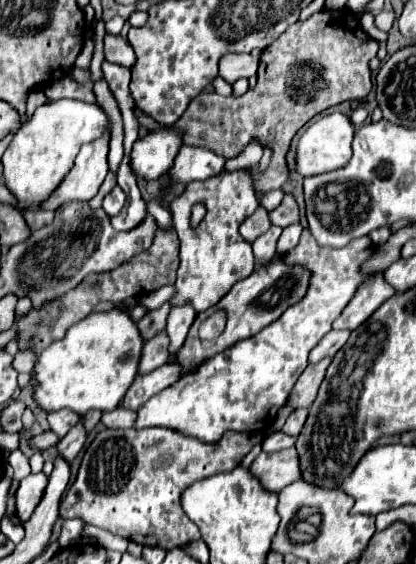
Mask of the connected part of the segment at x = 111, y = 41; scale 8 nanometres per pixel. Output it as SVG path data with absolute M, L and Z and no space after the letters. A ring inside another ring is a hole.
M105 36L105 60L125 66L125 68L133 68L135 66L135 52L131 48L131 44L127 40L123 40L121 36Z

